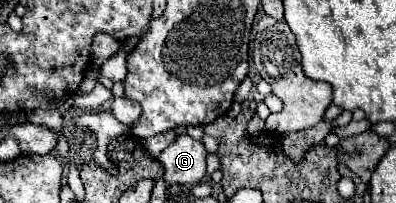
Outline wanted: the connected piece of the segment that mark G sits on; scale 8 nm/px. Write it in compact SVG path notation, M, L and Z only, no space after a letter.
M178 134L158 160L164 166L164 180L168 184L194 186L206 176L206 148L188 134Z

